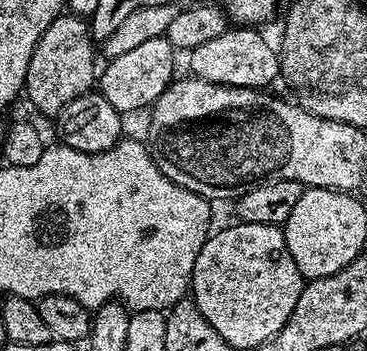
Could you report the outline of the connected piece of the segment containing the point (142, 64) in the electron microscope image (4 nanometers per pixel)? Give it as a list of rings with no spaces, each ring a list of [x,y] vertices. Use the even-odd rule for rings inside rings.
[[[165,35],[150,38],[127,54],[119,54],[119,58],[109,60],[99,72],[99,91],[115,110],[122,114],[137,112],[140,108],[148,109],[167,90],[175,79],[173,73],[173,56],[175,50],[171,42],[167,42]],[[101,84],[101,85],[100,85]]]

